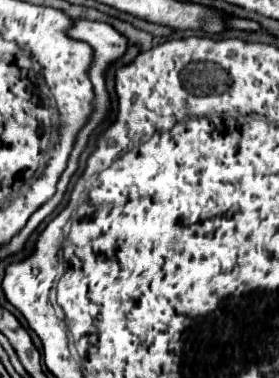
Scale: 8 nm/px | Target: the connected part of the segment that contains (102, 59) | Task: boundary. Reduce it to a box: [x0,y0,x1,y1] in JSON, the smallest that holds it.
[70,20,128,70]

